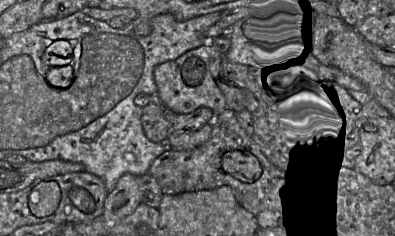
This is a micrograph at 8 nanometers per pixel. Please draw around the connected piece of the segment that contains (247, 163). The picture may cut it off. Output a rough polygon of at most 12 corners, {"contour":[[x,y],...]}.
{"contour":[[249,150],[224,153],[222,168],[246,183],[263,172]]}

